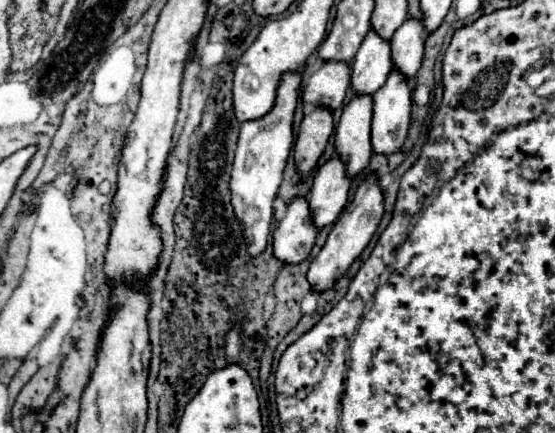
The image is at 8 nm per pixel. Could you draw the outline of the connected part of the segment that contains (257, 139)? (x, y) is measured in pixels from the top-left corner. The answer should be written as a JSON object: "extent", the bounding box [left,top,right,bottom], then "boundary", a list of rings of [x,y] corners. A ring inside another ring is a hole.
{"extent":[230,73,300,257],"boundary":[[[284,73],[278,87],[274,109],[256,121],[246,121],[240,127],[240,139],[234,155],[234,165],[230,173],[230,193],[232,193],[232,211],[242,225],[242,233],[248,245],[248,255],[256,257],[266,249],[270,223],[272,223],[272,201],[282,183],[282,171],[292,149],[292,117],[298,103],[300,73]]]}

